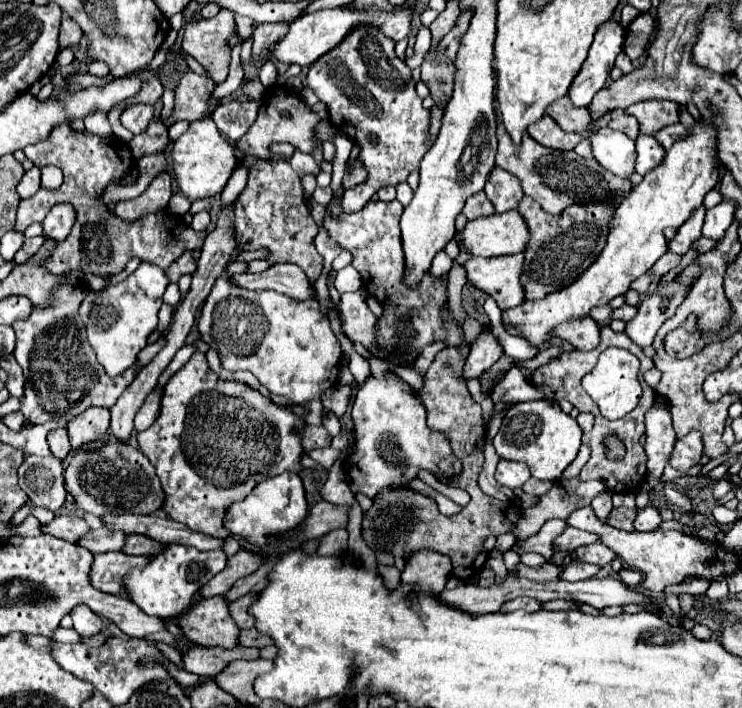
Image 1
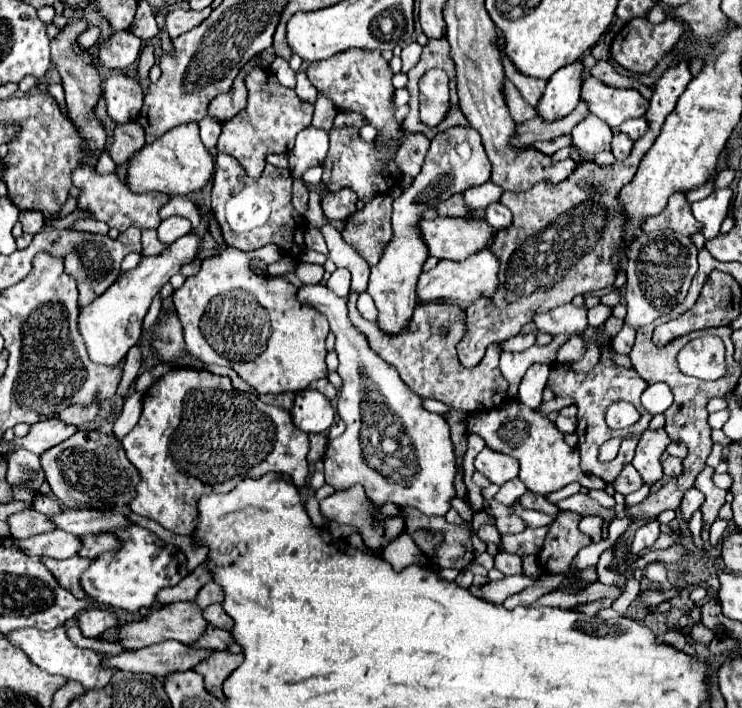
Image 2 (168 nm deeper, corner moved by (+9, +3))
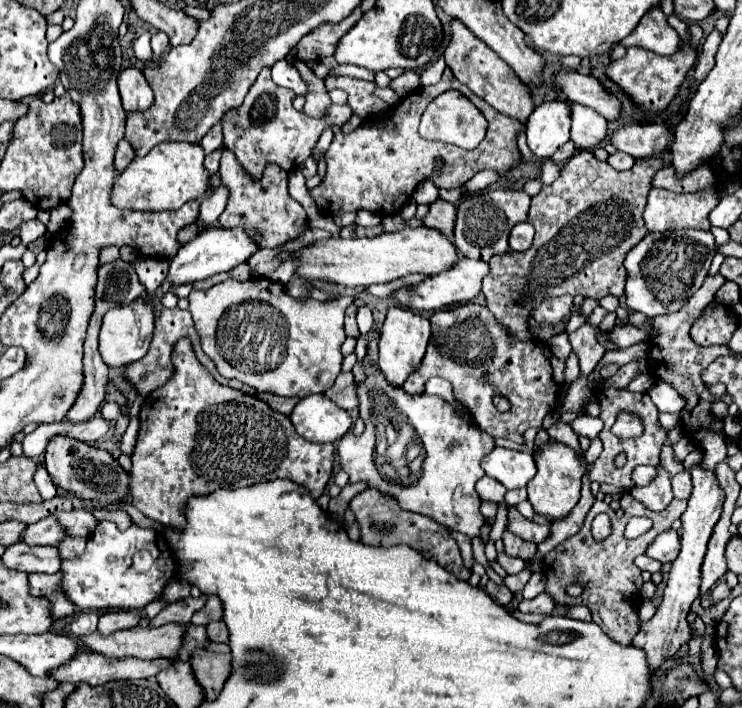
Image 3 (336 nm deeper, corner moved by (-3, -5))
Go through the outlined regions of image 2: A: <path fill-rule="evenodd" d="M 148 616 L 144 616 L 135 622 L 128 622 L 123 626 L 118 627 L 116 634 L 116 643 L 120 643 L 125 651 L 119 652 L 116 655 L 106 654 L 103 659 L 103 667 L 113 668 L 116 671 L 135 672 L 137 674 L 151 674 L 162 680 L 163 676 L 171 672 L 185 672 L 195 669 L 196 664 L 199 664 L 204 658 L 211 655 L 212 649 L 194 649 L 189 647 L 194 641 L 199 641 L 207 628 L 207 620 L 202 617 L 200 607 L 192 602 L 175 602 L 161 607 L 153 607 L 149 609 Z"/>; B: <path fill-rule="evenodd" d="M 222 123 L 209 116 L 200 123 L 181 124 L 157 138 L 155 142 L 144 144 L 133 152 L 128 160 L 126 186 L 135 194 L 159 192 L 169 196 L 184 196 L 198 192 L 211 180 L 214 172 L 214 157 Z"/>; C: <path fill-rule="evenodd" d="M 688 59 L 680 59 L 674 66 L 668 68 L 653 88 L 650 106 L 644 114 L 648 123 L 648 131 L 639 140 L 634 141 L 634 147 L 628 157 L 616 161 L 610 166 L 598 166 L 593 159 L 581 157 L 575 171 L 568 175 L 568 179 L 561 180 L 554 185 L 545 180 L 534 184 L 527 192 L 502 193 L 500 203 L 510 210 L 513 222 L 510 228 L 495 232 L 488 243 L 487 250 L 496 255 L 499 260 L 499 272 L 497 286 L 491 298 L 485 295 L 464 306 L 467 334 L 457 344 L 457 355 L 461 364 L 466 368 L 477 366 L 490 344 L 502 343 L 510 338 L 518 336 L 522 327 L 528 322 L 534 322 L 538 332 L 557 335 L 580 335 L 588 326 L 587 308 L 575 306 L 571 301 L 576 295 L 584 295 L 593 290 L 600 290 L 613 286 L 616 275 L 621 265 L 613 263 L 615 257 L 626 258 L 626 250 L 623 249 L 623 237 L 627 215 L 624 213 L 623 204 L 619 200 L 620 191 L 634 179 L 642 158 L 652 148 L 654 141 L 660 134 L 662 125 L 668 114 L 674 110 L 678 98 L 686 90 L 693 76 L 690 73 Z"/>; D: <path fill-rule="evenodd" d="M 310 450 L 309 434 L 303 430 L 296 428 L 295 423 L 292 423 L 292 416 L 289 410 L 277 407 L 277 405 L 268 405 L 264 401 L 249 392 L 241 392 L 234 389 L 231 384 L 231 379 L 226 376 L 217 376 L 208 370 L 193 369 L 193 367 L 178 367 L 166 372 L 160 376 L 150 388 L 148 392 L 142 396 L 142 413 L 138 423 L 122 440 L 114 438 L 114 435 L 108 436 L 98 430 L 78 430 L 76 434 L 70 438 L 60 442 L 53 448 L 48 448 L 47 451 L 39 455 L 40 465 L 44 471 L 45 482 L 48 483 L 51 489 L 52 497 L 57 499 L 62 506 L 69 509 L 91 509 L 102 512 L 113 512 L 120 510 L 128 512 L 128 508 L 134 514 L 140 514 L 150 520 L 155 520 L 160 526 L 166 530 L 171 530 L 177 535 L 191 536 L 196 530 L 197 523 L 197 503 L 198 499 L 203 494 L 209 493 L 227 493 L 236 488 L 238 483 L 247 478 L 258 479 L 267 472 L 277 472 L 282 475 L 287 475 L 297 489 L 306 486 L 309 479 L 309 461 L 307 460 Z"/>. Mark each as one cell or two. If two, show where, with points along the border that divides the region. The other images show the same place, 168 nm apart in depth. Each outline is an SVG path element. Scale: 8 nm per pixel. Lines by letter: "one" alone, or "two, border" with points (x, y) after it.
A: two, border (188, 645), (175, 639), (166, 639), (137, 649), (125, 650)
B: two, border (199, 123), (198, 134), (201, 143), (213, 157)
C: two, border (570, 302), (540, 312), (532, 319), (533, 321)
D: two, border (121, 440), (123, 452), (139, 476), (135, 495), (127, 504), (128, 507)

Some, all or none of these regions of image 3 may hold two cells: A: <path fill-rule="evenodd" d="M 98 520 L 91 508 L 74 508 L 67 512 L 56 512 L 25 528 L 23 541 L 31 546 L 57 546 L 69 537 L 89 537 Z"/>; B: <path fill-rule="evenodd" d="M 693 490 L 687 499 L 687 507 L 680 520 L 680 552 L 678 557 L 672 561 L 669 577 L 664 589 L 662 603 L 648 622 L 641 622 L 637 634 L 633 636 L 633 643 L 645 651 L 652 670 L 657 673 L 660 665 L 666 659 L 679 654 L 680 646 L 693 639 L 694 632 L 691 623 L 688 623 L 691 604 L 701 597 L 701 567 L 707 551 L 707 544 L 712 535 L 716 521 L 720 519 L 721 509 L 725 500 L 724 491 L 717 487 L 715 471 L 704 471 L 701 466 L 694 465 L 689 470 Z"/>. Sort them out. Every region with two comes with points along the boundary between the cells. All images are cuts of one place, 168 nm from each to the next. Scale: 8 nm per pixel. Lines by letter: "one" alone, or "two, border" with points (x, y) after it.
A: two, border (52, 515), (66, 529), (69, 536)
B: one

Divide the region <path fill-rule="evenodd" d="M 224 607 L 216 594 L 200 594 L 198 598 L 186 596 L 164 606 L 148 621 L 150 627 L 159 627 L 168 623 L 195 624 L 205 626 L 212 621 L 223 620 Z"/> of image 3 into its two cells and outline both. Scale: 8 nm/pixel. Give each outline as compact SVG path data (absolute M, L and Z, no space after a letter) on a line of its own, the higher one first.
M202 593L198 598L192 596L180 598L180 600L172 602L172 604L164 606L155 618L152 618L147 623L150 627L159 627L168 623L189 624L193 614L205 606L208 596L208 594Z
M212 594L208 596L205 606L193 614L191 624L206 627L212 621L223 620L223 616L224 607L222 602L216 594Z

